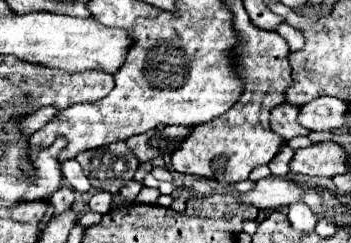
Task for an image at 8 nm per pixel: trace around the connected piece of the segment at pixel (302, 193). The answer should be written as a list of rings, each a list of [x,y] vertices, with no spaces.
[[[267,176],[259,182],[255,182],[255,188],[251,192],[245,192],[239,196],[243,204],[253,204],[257,208],[279,208],[289,206],[291,202],[303,198],[305,204],[321,216],[325,210],[321,208],[321,200],[315,194],[313,188],[299,188],[295,182],[291,182],[287,176]]]

